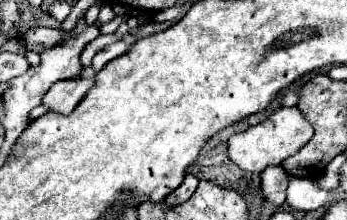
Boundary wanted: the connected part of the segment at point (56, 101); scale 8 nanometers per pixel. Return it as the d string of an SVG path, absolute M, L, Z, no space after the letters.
M78 76L70 80L60 80L52 84L52 88L46 92L42 104L48 110L70 114L92 86L94 86L94 76Z

